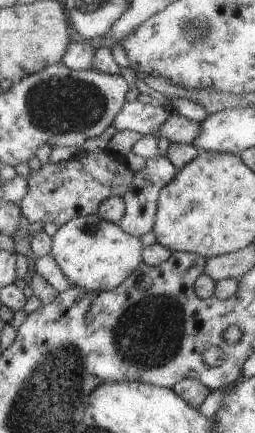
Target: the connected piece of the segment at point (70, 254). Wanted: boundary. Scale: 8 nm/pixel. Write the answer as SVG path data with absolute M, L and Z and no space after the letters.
M96 214L81 215L68 220L51 237L51 256L60 268L62 275L83 292L100 293L121 284L141 264L142 244L139 238L125 234L116 223L110 223Z

